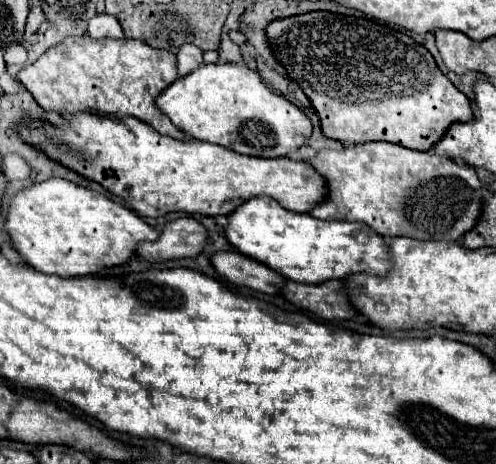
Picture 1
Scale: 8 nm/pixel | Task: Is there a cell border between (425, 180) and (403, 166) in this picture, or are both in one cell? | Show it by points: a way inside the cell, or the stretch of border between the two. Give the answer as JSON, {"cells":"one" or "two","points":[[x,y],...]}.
{"cells":"one","points":[[408,179]]}

